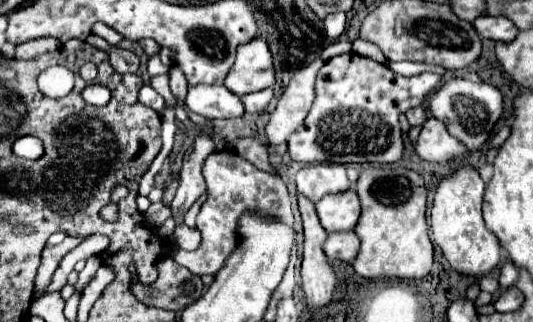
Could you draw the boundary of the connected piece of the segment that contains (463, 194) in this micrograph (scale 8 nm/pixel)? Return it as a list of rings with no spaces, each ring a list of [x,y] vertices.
[[[461,165],[441,179],[431,207],[431,231],[435,243],[441,247],[445,259],[455,271],[473,277],[491,273],[501,261],[501,245],[497,237],[485,227],[481,217],[483,191],[485,183],[479,177],[479,171],[471,165]]]

